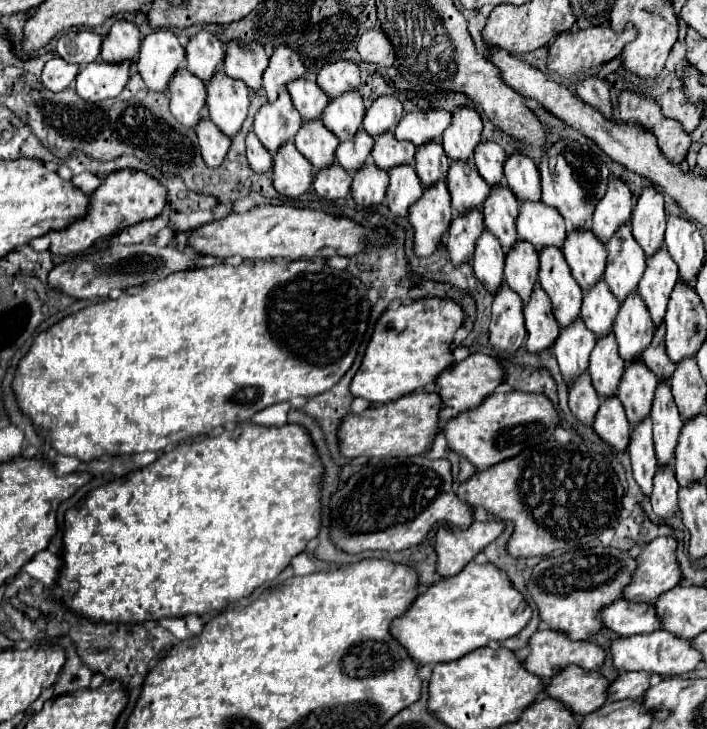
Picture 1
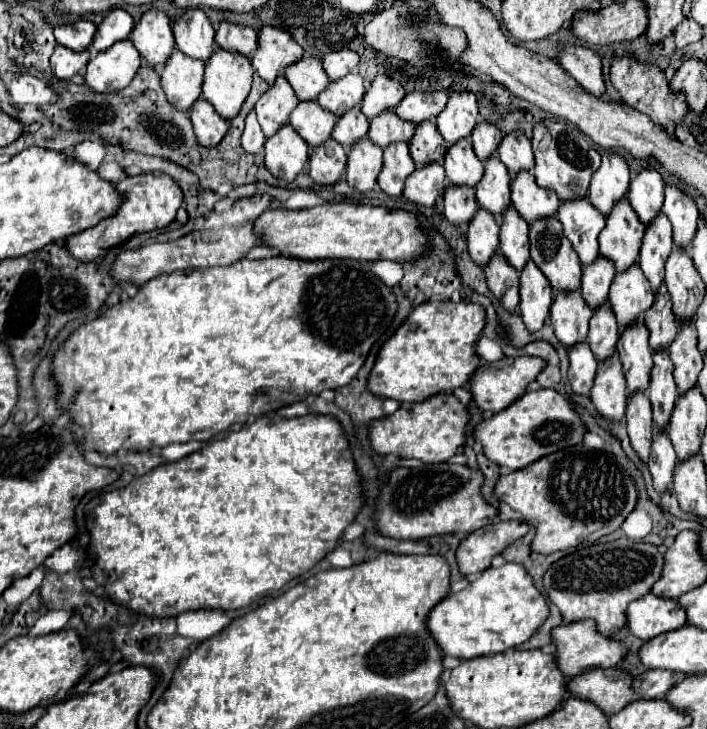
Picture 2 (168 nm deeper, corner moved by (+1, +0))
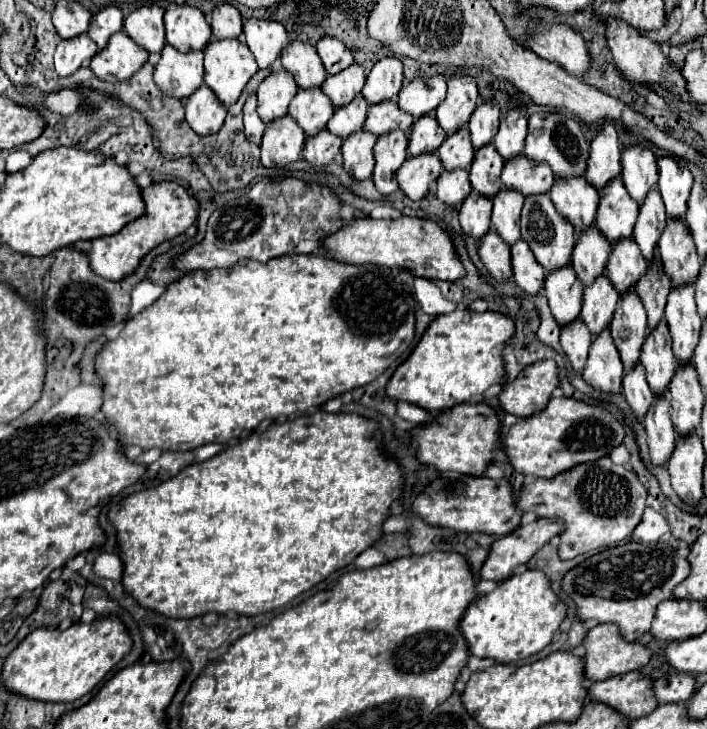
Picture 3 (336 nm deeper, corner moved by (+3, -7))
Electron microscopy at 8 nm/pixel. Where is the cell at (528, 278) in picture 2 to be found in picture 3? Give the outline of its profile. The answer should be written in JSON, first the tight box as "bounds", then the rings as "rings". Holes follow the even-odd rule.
{"bounds":[512,239,546,295],"rings":[[[524,239],[512,245],[512,273],[514,273],[516,285],[524,293],[536,295],[542,291],[546,271],[536,261],[534,253],[528,249],[528,243]]]}

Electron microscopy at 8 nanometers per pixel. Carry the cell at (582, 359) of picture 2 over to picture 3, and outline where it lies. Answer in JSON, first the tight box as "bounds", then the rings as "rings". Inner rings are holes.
{"bounds":[560,317,592,371],"rings":[[[580,317],[576,319],[576,325],[568,325],[568,329],[560,329],[560,345],[568,355],[574,371],[582,371],[586,365],[588,349],[592,345],[592,333],[584,329]]]}

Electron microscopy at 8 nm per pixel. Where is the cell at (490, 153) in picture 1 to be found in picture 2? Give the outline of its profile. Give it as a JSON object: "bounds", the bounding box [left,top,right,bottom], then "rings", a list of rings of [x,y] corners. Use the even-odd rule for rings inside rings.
{"bounds":[472,122,502,162],"rings":[[[478,122],[478,126],[472,132],[472,146],[474,146],[474,154],[478,156],[478,160],[486,162],[486,158],[494,156],[500,142],[502,142],[502,132],[494,124]]]}

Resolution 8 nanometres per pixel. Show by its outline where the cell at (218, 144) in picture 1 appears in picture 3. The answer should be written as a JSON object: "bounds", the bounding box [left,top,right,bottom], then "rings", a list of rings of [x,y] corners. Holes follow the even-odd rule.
{"bounds":[186,85,226,135],"rings":[[[200,85],[200,89],[186,99],[186,121],[198,135],[212,135],[220,131],[224,119],[226,107],[216,101],[216,95],[206,85]]]}

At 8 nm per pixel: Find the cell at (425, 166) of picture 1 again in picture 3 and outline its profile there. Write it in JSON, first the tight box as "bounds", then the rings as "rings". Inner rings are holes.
{"bounds":[408,115,446,155],"rings":[[[434,115],[418,117],[412,123],[412,129],[410,129],[408,153],[410,155],[432,153],[432,151],[436,151],[442,145],[444,139],[446,139],[446,133],[444,133],[444,129],[440,129],[440,125],[438,125]]]}

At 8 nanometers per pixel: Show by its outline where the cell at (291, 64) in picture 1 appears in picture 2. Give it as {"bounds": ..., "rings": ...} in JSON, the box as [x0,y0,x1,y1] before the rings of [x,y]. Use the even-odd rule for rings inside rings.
{"bounds":[252,26,304,84],"rings":[[[264,26],[258,34],[258,50],[252,56],[252,66],[262,80],[274,84],[274,80],[302,56],[304,50],[290,38],[290,34],[272,26]]]}

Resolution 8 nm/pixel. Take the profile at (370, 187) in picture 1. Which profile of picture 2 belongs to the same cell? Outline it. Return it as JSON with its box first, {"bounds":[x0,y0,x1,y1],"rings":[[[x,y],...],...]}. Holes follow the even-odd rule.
{"bounds":[346,138,382,192],"rings":[[[368,138],[358,140],[348,152],[346,182],[356,192],[370,192],[378,184],[382,170],[382,150],[376,148]]]}

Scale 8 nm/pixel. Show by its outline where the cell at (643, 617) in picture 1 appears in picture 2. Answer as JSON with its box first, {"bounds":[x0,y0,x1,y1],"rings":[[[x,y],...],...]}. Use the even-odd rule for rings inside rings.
{"bounds":[626,594,686,640],"rings":[[[646,594],[630,602],[626,610],[626,626],[630,632],[642,640],[656,638],[658,634],[676,630],[686,624],[686,612],[666,598]]]}

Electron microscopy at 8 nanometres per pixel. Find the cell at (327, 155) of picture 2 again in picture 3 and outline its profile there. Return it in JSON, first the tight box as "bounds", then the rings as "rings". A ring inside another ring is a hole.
{"bounds":[302,129,342,165],"rings":[[[322,129],[316,137],[306,137],[302,155],[310,165],[326,165],[336,159],[336,155],[340,153],[340,145],[342,145],[340,137]]]}

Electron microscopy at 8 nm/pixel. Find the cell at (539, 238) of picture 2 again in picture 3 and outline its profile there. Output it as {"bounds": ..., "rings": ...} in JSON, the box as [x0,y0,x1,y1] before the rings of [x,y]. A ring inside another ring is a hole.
{"bounds":[522,193,576,271],"rings":[[[542,193],[540,197],[528,197],[524,201],[522,237],[528,241],[532,253],[536,255],[538,263],[546,271],[554,271],[554,269],[560,269],[570,263],[572,249],[576,243],[574,229],[572,229],[572,225],[568,225],[568,221],[564,221],[564,217],[560,217],[560,213],[556,213],[556,207],[552,205],[552,199],[546,193]]]}

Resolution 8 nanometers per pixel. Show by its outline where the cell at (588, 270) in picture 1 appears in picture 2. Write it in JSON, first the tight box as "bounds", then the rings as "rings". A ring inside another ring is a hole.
{"bounds":[558,198,604,266],"rings":[[[588,198],[574,202],[560,202],[558,220],[562,222],[564,234],[574,246],[582,266],[596,262],[598,254],[598,234],[604,228],[604,216],[588,202]]]}

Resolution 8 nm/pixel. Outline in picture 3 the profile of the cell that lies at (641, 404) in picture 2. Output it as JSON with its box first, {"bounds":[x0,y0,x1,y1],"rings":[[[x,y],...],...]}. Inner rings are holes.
{"bounds":[622,365,654,419],"rings":[[[636,365],[636,369],[632,369],[632,373],[626,373],[624,381],[622,381],[622,387],[624,387],[624,397],[626,397],[628,405],[632,407],[634,415],[638,419],[642,419],[644,413],[648,411],[652,399],[654,399],[652,389],[646,383],[644,367]]]}

